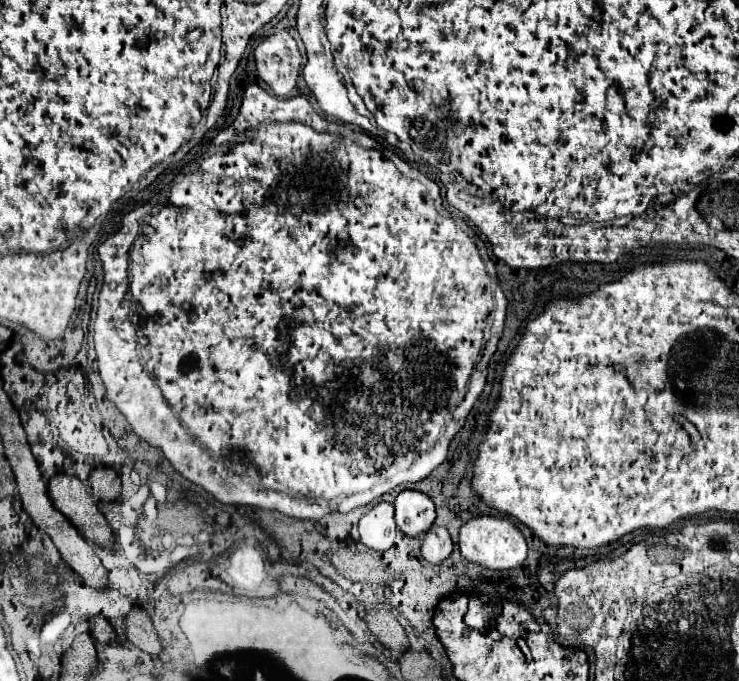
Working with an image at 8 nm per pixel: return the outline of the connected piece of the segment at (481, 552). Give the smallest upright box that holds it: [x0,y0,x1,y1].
[457,515,527,569]

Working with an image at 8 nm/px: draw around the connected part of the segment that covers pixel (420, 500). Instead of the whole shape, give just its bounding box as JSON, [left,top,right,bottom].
[395,491,435,537]

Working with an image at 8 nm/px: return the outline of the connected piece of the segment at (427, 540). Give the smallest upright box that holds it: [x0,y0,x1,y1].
[421,525,453,563]

